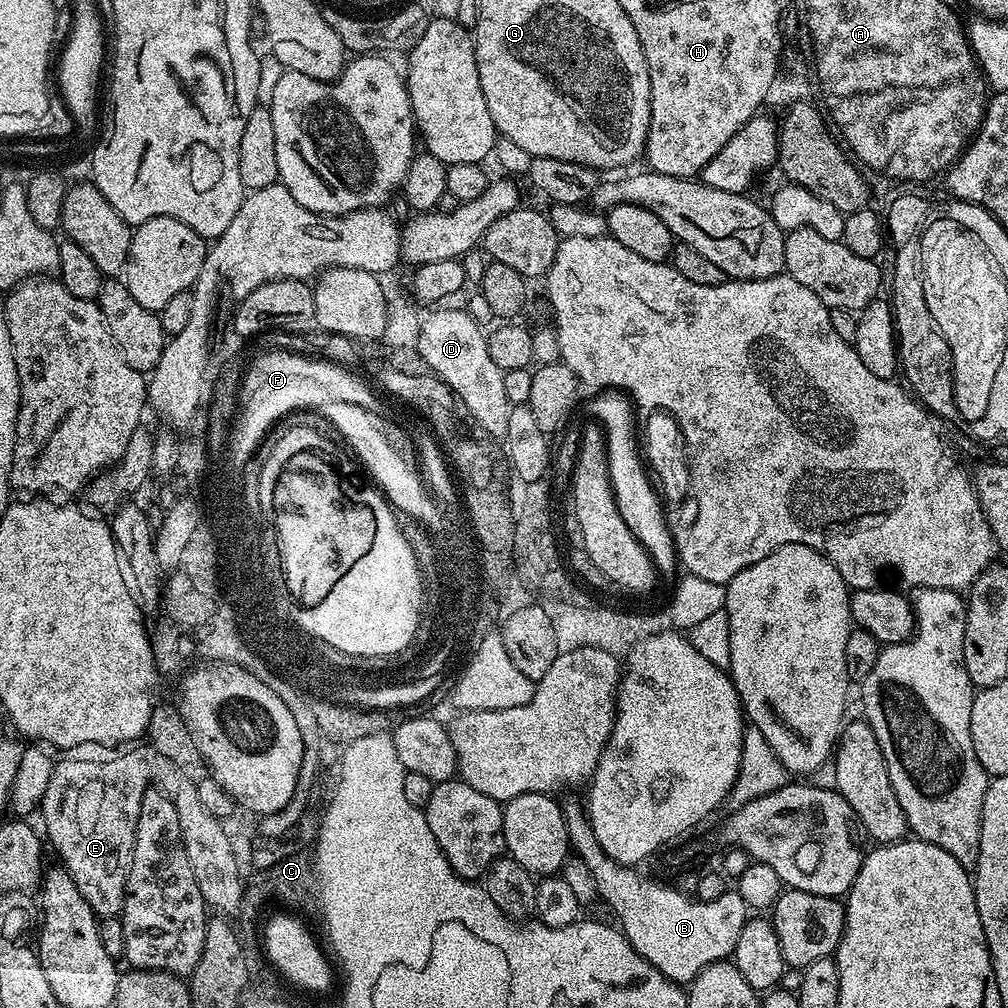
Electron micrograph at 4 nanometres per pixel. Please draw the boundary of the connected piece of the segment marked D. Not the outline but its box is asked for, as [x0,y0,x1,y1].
[415,306,510,438]

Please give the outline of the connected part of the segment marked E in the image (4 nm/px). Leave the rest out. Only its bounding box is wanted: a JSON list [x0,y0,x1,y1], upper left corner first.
[38,742,165,918]

